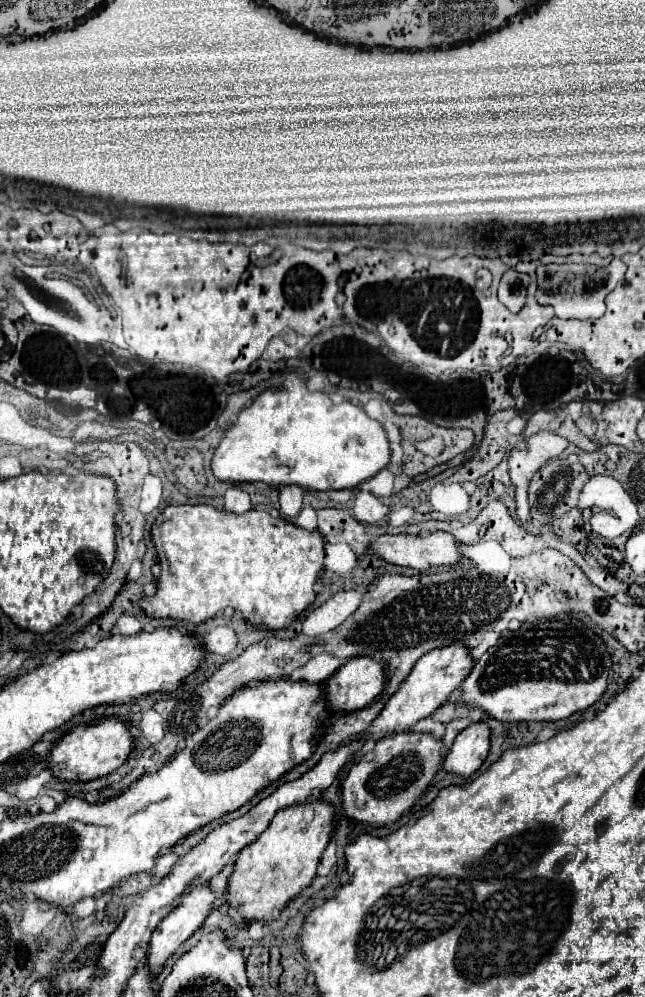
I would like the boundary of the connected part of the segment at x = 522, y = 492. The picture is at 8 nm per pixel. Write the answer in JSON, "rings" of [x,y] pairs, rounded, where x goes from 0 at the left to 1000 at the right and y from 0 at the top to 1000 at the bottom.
{"rings":[[[839,433],[814,439],[811,449],[798,449],[789,459],[789,471],[792,471],[792,481],[802,489],[798,502],[802,502],[802,520],[808,524],[820,522],[820,506],[817,506],[817,487],[823,477],[833,473],[833,469],[847,463],[854,457],[857,445],[864,443],[864,435],[854,433]]]}

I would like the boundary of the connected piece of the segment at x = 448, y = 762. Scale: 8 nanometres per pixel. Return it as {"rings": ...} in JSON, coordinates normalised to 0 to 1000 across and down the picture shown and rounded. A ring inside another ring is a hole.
{"rings":[[[736,724],[715,732],[687,762],[690,776],[727,780],[736,776],[758,754],[758,730],[752,724]]]}

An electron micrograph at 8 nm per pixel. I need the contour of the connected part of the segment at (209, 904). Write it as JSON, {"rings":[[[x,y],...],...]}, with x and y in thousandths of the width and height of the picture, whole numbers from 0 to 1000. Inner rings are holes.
{"rings":[[[315,887],[302,893],[296,893],[293,899],[287,899],[281,903],[281,907],[240,931],[240,935],[234,939],[234,945],[231,945],[231,955],[228,955],[228,969],[231,969],[231,975],[237,979],[250,975],[256,965],[262,961],[268,961],[268,957],[278,953],[278,949],[312,929],[312,925],[321,921],[321,917],[333,909],[333,903],[336,903],[336,899],[333,899],[330,893],[324,893],[324,887]]]}

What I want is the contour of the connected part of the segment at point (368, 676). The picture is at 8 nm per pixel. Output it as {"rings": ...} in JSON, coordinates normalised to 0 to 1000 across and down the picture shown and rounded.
{"rings":[[[550,660],[504,682],[504,700],[513,714],[550,714],[572,708],[597,688],[597,664]]]}

